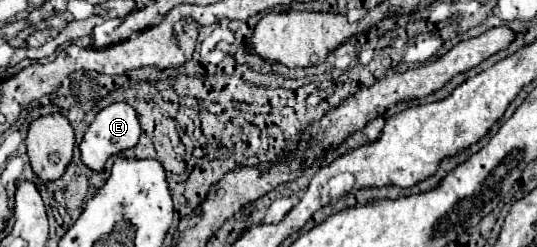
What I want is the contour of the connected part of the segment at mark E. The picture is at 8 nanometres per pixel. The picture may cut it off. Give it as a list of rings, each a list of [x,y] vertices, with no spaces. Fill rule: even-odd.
[[[115,102],[115,104],[109,104],[107,108],[103,108],[95,120],[89,124],[85,136],[83,136],[83,142],[81,142],[81,162],[85,166],[89,166],[91,170],[103,170],[105,162],[109,156],[113,154],[119,154],[121,150],[127,150],[127,148],[133,148],[139,140],[139,134],[141,134],[141,124],[139,124],[139,114],[133,106],[129,106],[127,102]]]

